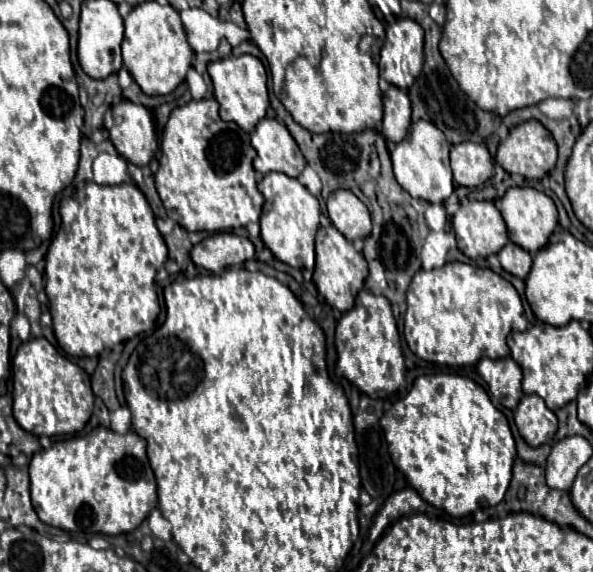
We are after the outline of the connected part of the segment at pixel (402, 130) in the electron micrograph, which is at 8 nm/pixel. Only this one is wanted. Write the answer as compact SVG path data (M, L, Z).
M390 86L384 92L384 122L382 122L382 134L398 144L406 138L408 126L410 126L410 100L408 94L396 86Z

